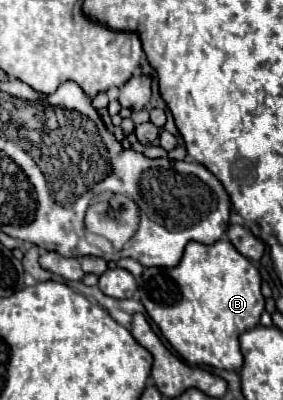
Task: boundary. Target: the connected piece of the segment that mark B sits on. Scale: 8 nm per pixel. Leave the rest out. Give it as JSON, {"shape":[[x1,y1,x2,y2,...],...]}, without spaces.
{"shape":[[218,240,210,246,200,242,188,242,184,256,174,268,144,268,140,294,148,316,160,328,162,336,170,346,192,366,214,366,220,370,238,372,244,366,244,356,240,352,240,336,260,324,264,312,264,296,260,292,260,272,244,258,228,240]]}

